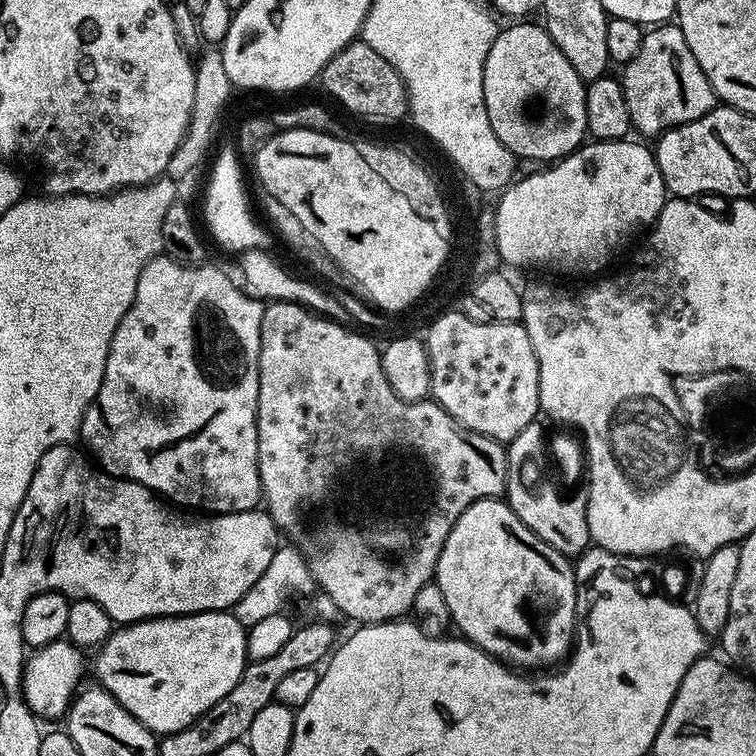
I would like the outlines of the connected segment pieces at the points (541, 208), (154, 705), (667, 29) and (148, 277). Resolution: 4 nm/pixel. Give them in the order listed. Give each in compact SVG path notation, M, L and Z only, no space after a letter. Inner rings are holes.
M632 138L585 142L576 151L571 152L569 156L565 156L564 159L555 161L551 166L541 168L544 168L541 172L532 172L529 176L524 177L521 175L519 179L509 184L507 188L499 193L498 199L500 199L500 205L495 205L494 208L496 213L496 245L498 246L500 259L505 265L513 264L516 268L545 268L548 272L565 272L568 276L595 277L597 274L605 271L603 268L619 254L620 247L627 240L634 239L640 231L643 233L645 230L651 229L660 216L660 211L666 199L664 179L658 170L658 162L656 161L653 149L649 145L647 148L644 144L635 144Z
M228 610L195 612L189 616L158 616L155 620L139 620L137 624L125 624L117 627L113 631L112 637L98 649L95 656L96 676L100 679L97 680L99 687L106 689L123 708L130 710L130 714L134 714L134 718L138 718L138 722L142 722L142 726L146 726L161 737L166 737L171 732L177 732L193 724L199 716L206 714L206 710L210 710L215 704L222 702L222 698L226 698L226 694L230 694L230 690L234 690L234 686L238 686L238 678L242 678L244 667L250 662L248 658L248 629L242 622L238 622L238 618Z
M665 22L645 31L642 48L629 64L623 65L622 83L626 106L630 106L633 129L644 136L656 138L669 128L689 124L717 107L716 91L710 86L698 58L686 46L682 30L672 22Z
M161 254L149 260L138 278L138 290L134 294L134 302L130 306L130 310L126 310L122 322L118 322L118 330L114 330L114 338L110 342L110 354L106 358L102 386L96 396L98 407L89 407L84 421L80 423L80 436L85 444L83 447L91 453L95 463L108 475L138 482L142 486L152 489L157 496L167 498L173 505L183 506L188 510L203 510L208 514L253 511L262 500L260 475L258 474L256 411L258 410L260 347L262 346L264 310L265 305L259 299L249 296L239 283L236 285L222 269L215 268L211 262L195 266L181 264L179 260L174 260L167 254Z

